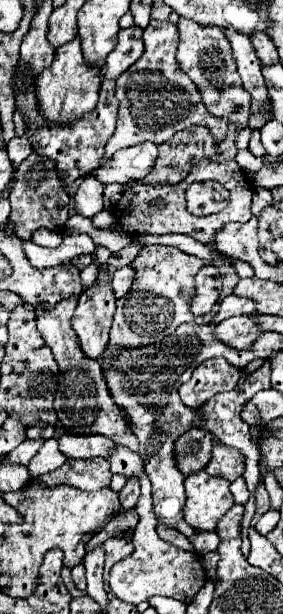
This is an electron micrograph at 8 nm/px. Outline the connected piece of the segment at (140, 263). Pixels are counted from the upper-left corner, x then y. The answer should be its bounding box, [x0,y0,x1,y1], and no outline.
[99,246,219,370]

